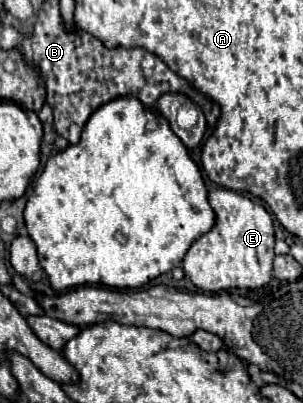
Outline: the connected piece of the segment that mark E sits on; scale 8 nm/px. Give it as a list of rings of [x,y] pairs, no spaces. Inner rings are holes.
[[[222,187],[210,191],[208,201],[216,213],[216,223],[188,249],[182,261],[186,277],[202,291],[264,287],[272,279],[274,259],[274,225],[270,213],[262,203]]]

